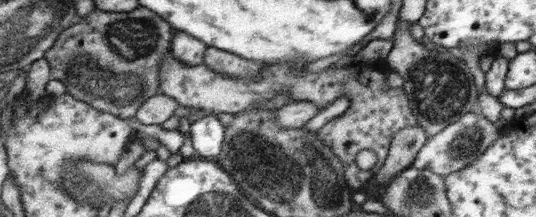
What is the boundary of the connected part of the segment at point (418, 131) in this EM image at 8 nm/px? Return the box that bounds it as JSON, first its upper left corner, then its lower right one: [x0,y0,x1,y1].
[369,124,425,185]

